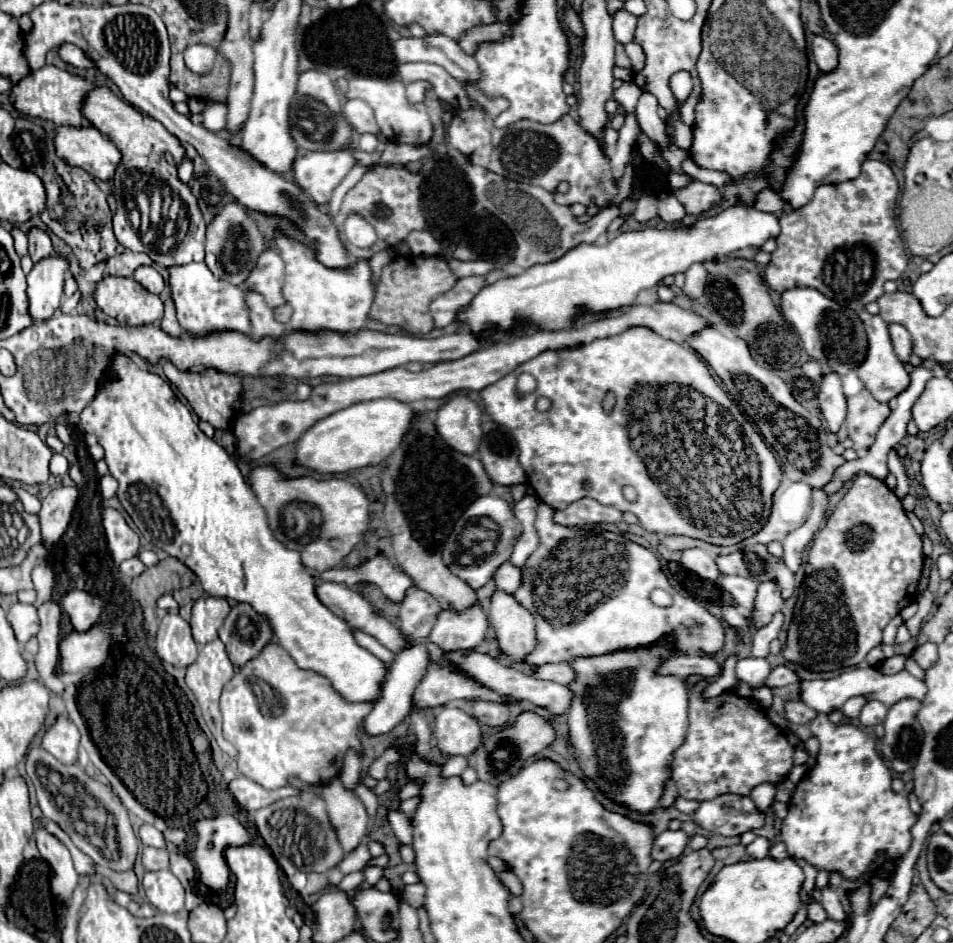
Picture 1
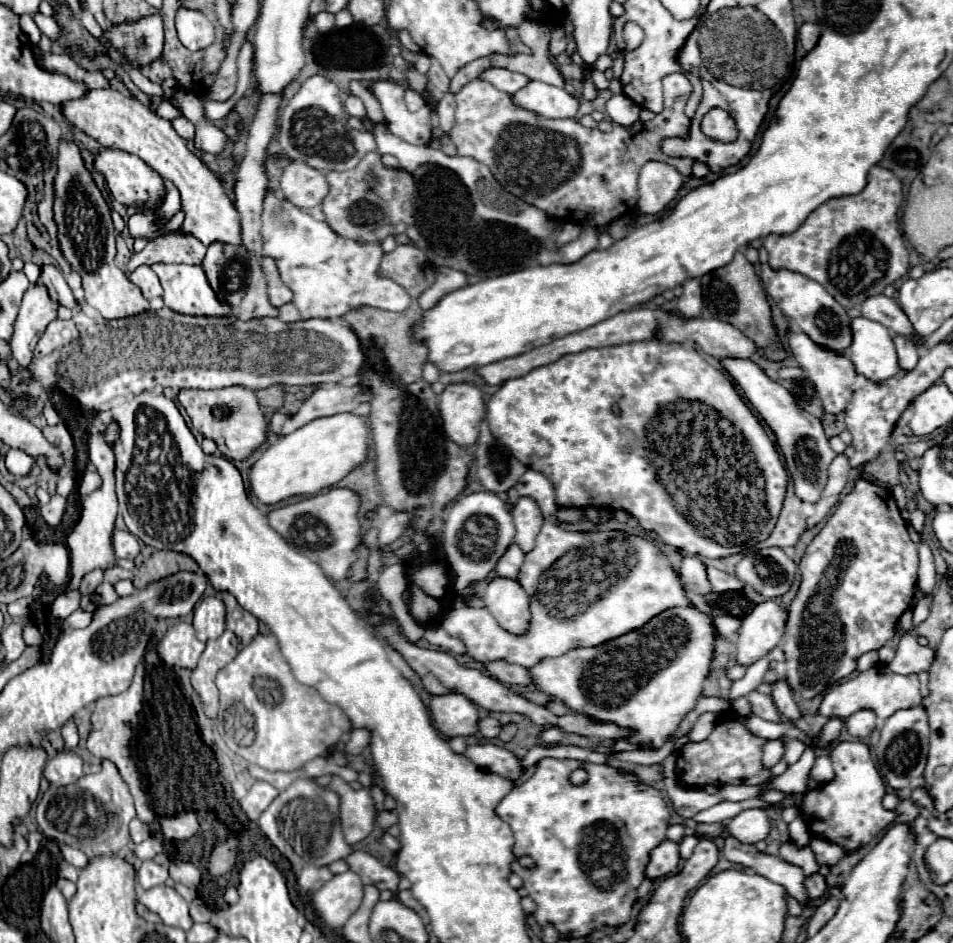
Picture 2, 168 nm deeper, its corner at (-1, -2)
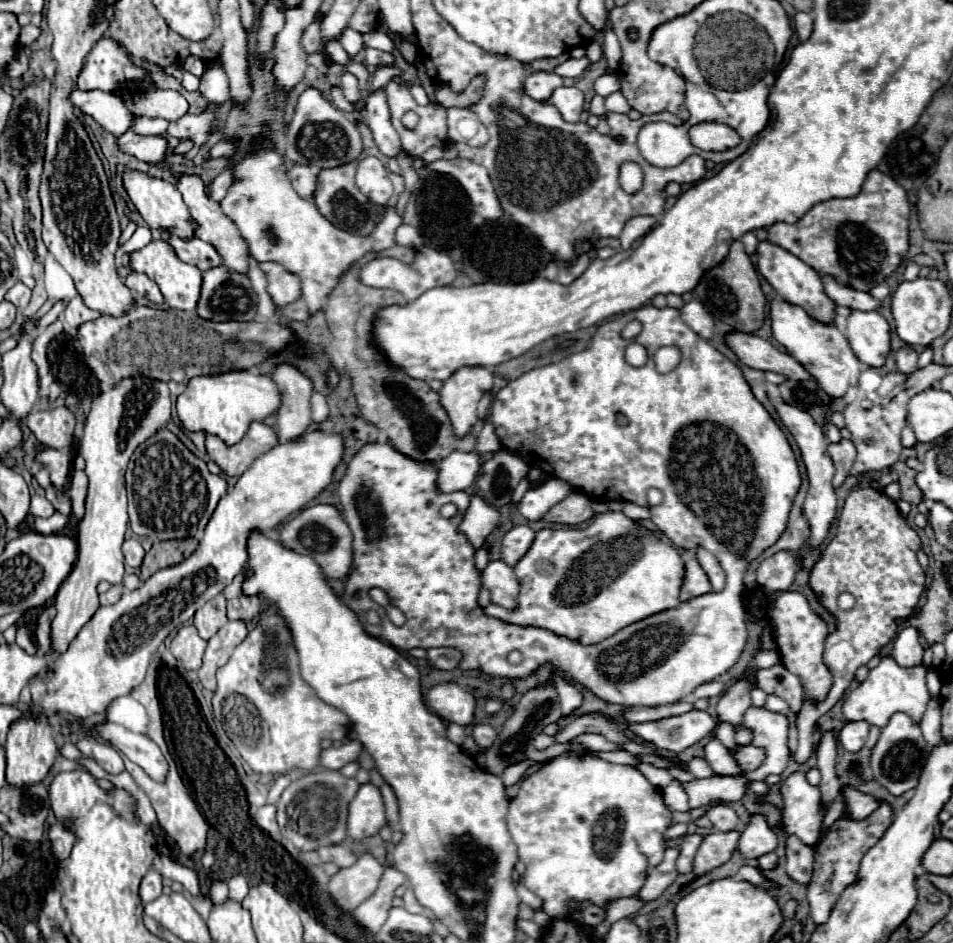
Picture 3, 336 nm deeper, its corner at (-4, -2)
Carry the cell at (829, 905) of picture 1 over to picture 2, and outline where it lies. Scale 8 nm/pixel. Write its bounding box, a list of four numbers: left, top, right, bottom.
[805,872,827,898]

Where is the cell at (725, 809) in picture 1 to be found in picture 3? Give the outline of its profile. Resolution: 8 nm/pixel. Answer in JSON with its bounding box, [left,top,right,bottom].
[738,814,778,858]

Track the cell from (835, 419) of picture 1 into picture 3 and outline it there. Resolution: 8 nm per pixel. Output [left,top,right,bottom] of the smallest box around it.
[770,300,862,398]

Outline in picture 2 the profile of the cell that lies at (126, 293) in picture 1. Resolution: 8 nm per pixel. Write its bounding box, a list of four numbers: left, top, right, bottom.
[53,140,149,320]

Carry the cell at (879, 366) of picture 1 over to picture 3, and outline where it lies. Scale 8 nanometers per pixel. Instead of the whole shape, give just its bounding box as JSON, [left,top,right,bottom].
[846,310,890,368]

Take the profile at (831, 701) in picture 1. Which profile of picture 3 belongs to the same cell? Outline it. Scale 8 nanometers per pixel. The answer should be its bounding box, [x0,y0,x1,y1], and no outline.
[842,656,930,728]

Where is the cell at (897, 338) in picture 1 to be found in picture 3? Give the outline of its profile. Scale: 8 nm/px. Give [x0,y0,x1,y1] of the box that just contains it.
[894,346,918,374]

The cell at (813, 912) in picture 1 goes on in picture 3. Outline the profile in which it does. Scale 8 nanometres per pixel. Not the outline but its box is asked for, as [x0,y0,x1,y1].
[706,804,738,832]

